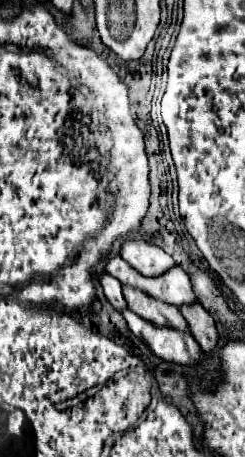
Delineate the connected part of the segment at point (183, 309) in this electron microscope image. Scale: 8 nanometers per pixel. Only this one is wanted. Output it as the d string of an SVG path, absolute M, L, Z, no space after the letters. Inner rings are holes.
M195 302L195 306L179 306L179 312L183 314L183 318L187 318L187 326L191 326L191 336L197 340L201 350L205 354L211 354L219 336L209 312L199 302Z

